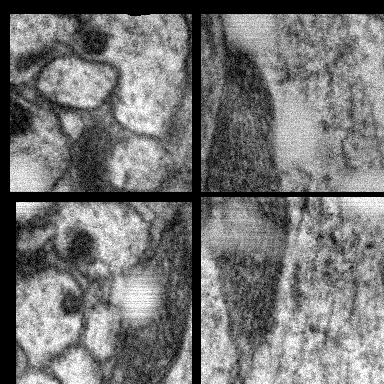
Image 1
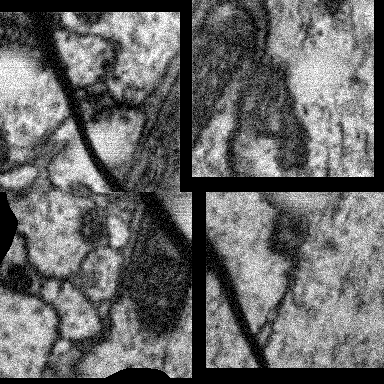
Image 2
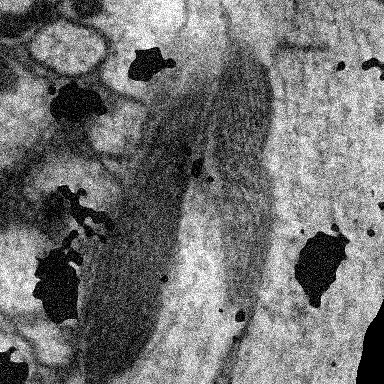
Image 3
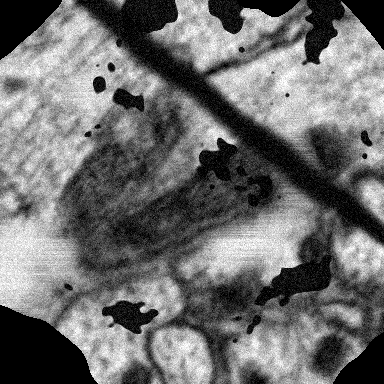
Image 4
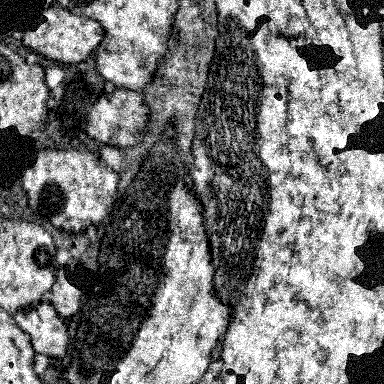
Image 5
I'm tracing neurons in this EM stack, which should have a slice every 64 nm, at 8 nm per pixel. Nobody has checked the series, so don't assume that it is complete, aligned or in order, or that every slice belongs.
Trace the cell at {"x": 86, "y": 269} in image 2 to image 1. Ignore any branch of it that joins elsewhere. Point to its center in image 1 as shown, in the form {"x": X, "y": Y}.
{"x": 100, "y": 337}

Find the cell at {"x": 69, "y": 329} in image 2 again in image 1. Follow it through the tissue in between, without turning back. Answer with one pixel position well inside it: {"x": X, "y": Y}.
{"x": 80, "y": 373}

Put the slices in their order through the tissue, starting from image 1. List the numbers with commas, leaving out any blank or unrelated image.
1, 5, 3, 4, 2

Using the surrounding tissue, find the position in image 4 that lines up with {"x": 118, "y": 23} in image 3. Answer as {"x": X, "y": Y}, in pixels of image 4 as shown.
{"x": 128, "y": 339}

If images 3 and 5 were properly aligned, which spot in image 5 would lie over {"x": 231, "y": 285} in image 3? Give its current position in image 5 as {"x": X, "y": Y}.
{"x": 223, "y": 272}

